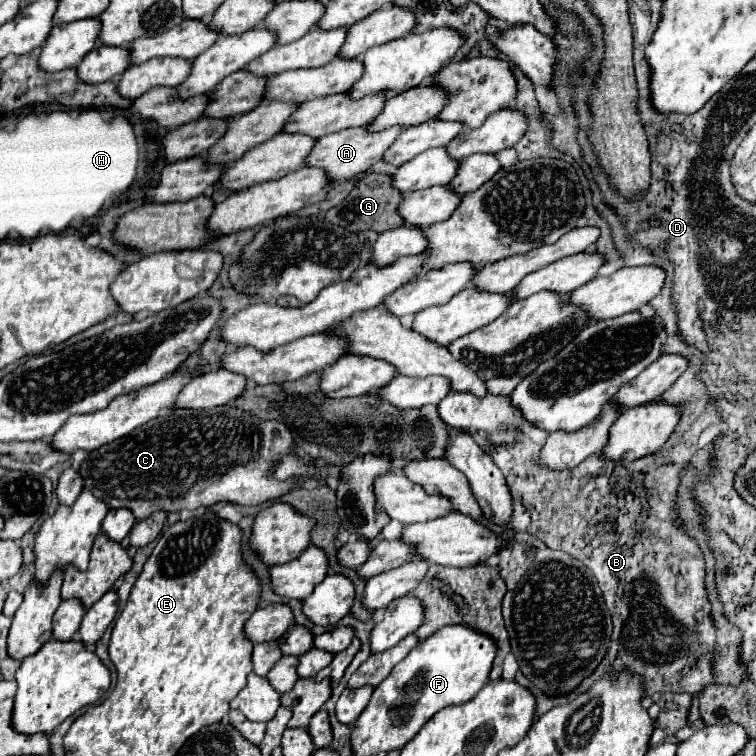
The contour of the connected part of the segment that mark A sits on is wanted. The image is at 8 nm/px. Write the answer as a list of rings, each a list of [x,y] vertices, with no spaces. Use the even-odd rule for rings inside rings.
[[[368,125],[364,127],[350,127],[326,137],[320,137],[316,141],[316,147],[312,149],[312,155],[308,157],[308,165],[318,165],[328,171],[330,181],[344,181],[344,179],[354,179],[356,175],[364,173],[370,169],[374,163],[378,163],[388,147],[396,141],[396,137],[404,131],[406,127],[388,127],[382,131],[368,131]]]

